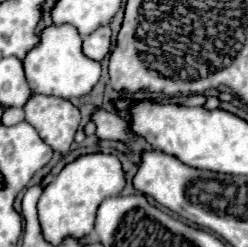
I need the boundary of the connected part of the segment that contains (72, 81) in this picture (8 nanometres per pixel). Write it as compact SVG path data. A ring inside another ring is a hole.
M70 24L62 26L50 26L42 32L40 44L28 52L24 60L24 72L26 80L32 92L46 94L46 96L58 96L58 98L80 98L92 92L96 82L100 80L100 62L88 60L82 54L82 38Z

